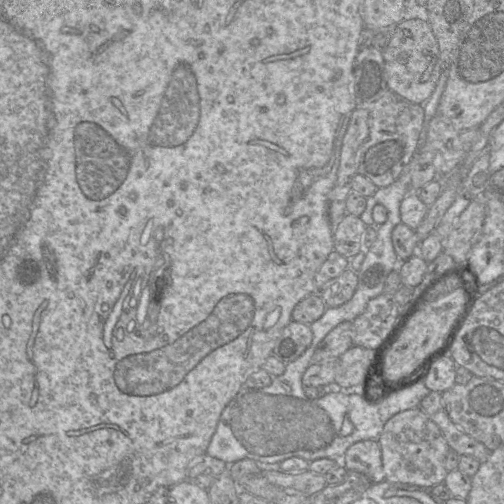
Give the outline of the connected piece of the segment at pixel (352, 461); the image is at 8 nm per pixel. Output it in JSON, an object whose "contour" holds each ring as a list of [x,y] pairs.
{"contour":[[[378,439],[355,442],[347,449],[341,463],[347,470],[355,470],[365,474],[372,483],[385,480]]]}

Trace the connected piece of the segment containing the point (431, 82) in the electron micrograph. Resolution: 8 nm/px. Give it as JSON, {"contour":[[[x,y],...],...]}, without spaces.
{"contour":[[[403,20],[393,29],[387,47],[382,51],[388,89],[408,101],[422,104],[430,98],[442,72],[438,41],[428,20]]]}

